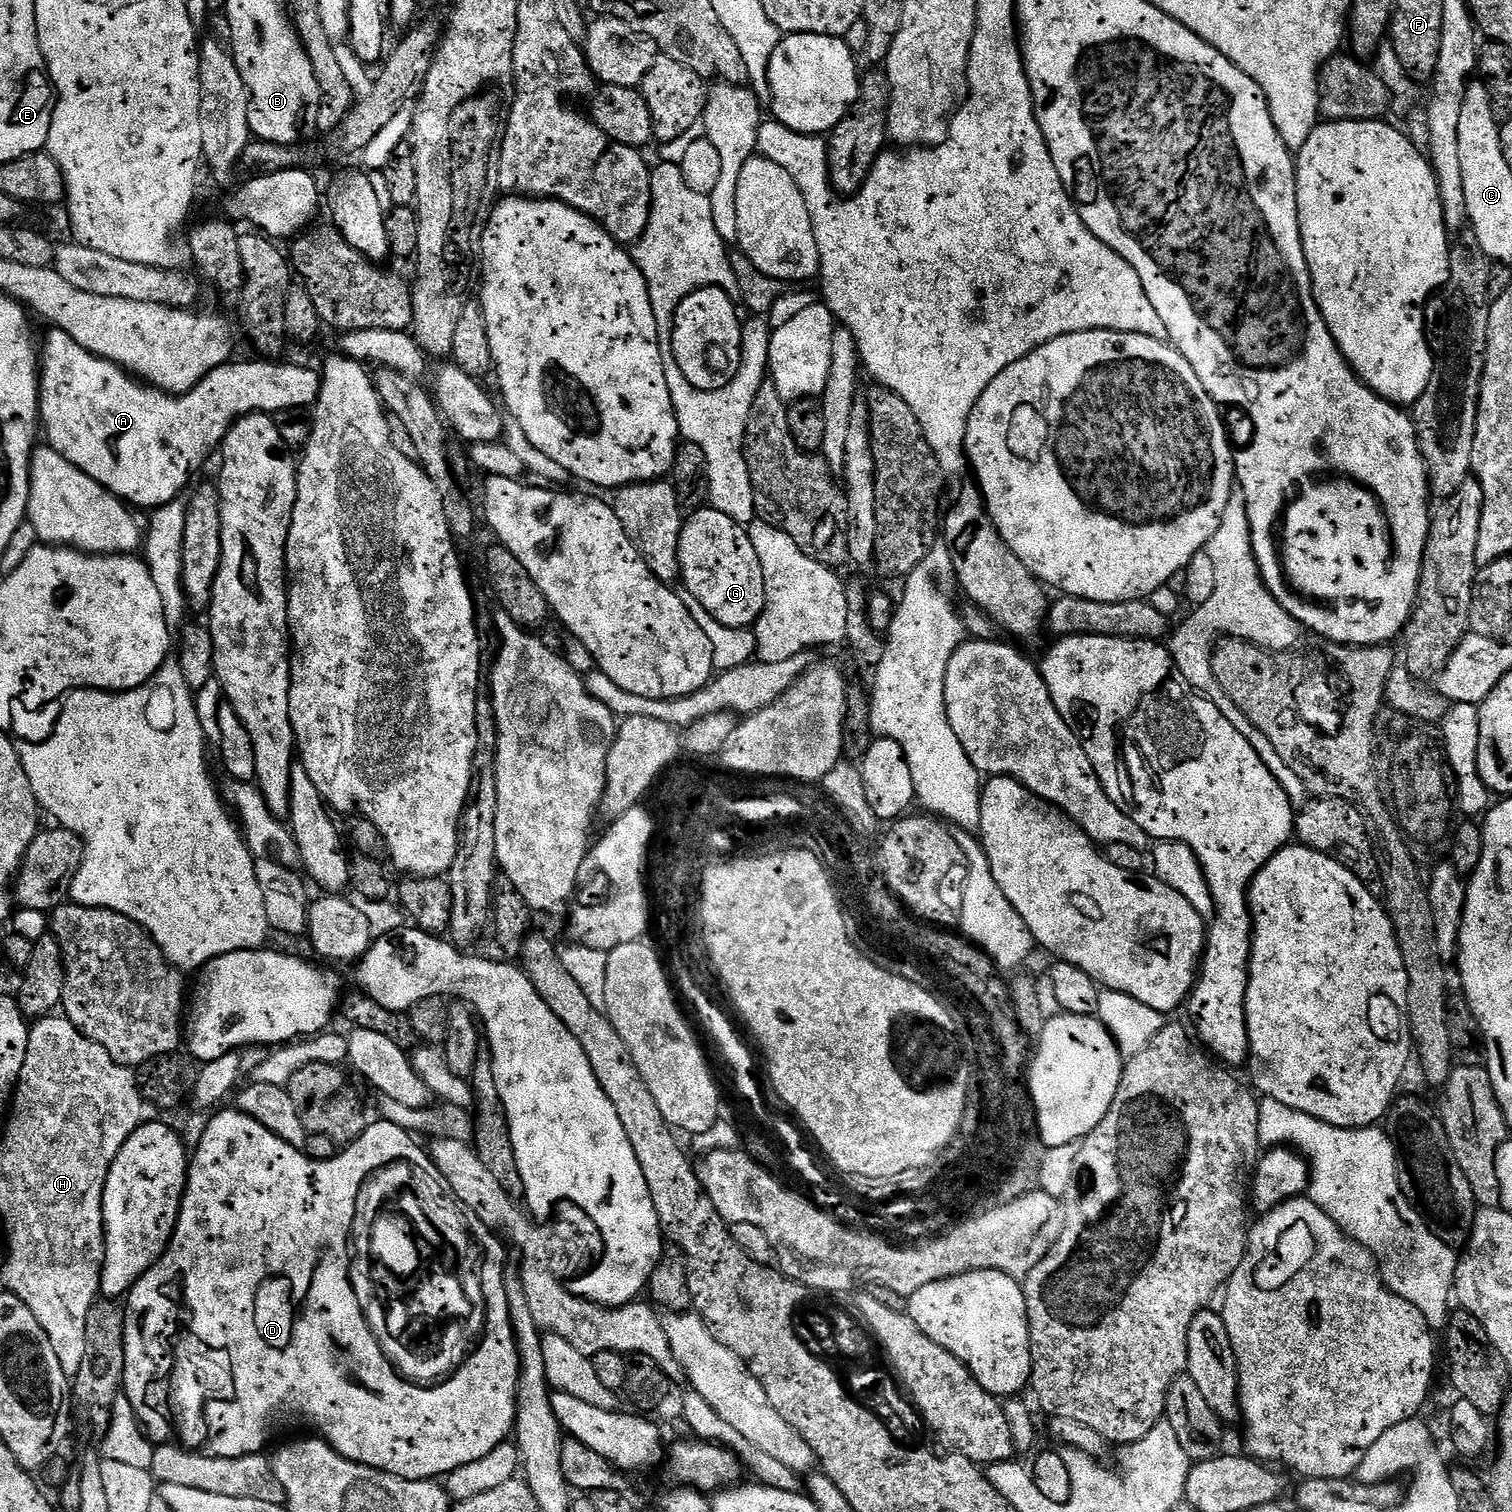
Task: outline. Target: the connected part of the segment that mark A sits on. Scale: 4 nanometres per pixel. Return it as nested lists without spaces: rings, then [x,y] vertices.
[[[53,327],[51,331],[52,333],[45,338],[44,344],[42,340],[42,359],[38,364],[38,383],[40,385],[38,416],[42,421],[43,435],[44,432],[48,435],[47,447],[53,448],[58,454],[62,454],[62,458],[66,458],[66,462],[70,462],[70,466],[78,466],[78,470],[82,470],[82,474],[90,474],[90,478],[94,478],[94,482],[98,482],[108,492],[114,493],[119,500],[123,500],[125,504],[136,510],[139,510],[139,508],[155,510],[164,504],[169,504],[171,500],[177,499],[181,495],[180,491],[187,486],[188,479],[207,462],[208,455],[215,448],[217,451],[223,445],[226,434],[232,429],[233,424],[241,420],[242,417],[253,414],[275,414],[292,409],[308,410],[315,405],[316,399],[320,397],[321,373],[317,369],[315,372],[312,368],[299,368],[296,364],[276,364],[280,362],[269,362],[264,358],[256,358],[253,364],[236,364],[237,362],[219,364],[213,372],[206,373],[189,392],[169,394],[160,391],[158,388],[153,388],[147,383],[137,382],[120,365],[103,360],[100,356],[95,356],[90,350],[78,346],[78,342],[74,342],[74,338],[70,338],[70,334],[66,334],[62,329]]]

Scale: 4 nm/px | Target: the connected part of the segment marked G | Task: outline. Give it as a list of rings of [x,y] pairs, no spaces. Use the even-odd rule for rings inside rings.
[[[709,506],[697,507],[693,512],[689,520],[687,517],[683,521],[678,538],[682,588],[690,591],[722,626],[751,629],[767,600],[762,562],[758,562],[748,528]]]

